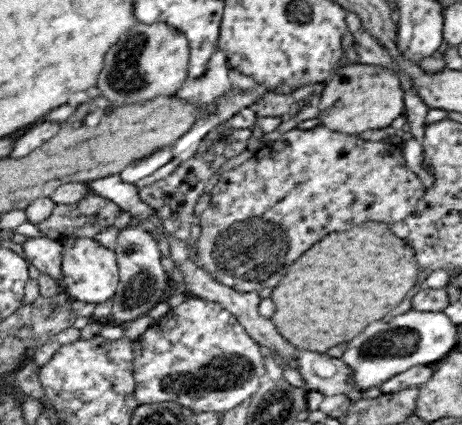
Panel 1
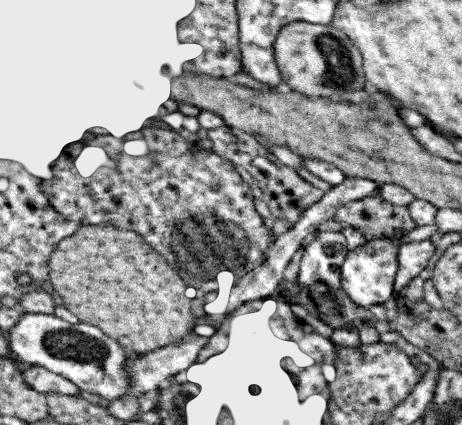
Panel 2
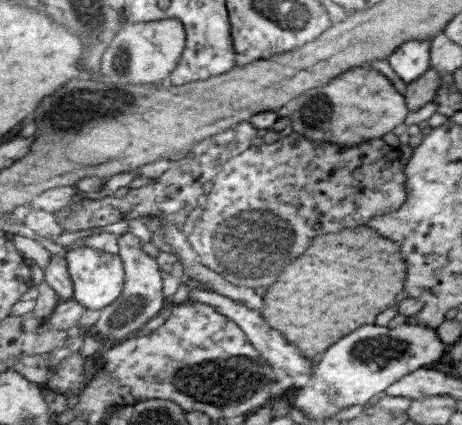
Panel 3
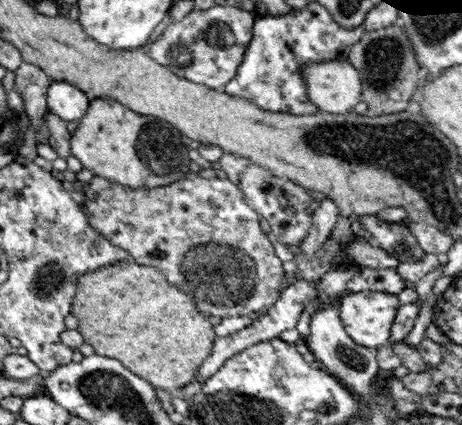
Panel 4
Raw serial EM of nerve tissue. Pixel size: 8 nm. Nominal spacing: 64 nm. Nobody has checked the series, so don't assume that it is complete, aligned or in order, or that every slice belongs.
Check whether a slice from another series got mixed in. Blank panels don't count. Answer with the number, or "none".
none

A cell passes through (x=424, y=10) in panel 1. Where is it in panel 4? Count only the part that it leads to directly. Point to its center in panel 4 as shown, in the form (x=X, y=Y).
(x=64, y=99)

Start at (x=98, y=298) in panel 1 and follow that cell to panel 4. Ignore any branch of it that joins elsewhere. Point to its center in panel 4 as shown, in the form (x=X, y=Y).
(x=366, y=316)

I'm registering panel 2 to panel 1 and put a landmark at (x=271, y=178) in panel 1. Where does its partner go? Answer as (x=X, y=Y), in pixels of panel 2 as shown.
(x=190, y=178)

